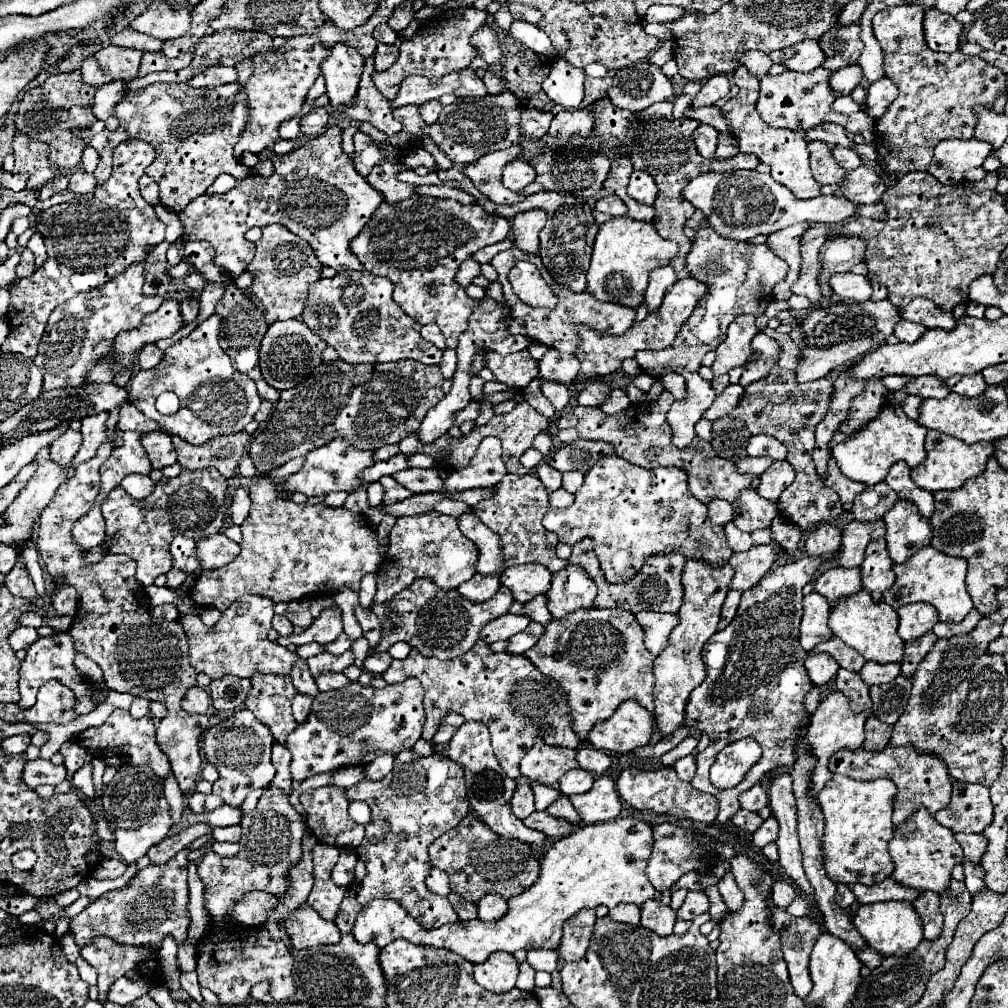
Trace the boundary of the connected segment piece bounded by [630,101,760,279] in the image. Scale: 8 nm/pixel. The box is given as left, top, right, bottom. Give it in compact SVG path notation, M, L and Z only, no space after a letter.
M662 101L662 103L654 103L642 111L636 113L634 119L634 143L632 143L632 151L630 151L630 159L634 163L634 169L642 169L648 171L656 185L658 185L658 197L654 201L654 209L656 209L656 217L654 217L654 225L658 229L658 235L668 239L668 241L676 241L678 243L678 255L670 261L670 267L676 271L678 279L688 277L684 259L686 253L690 249L690 241L684 235L684 223L686 219L692 215L694 207L682 197L682 191L686 187L686 183L702 173L710 173L710 171L734 171L734 169L756 169L756 165L760 163L760 159L756 155L744 155L738 153L738 157L730 157L726 161L718 161L718 159L702 159L702 155L698 155L696 145L692 141L692 131L700 125L694 119L674 119L672 117L672 101Z

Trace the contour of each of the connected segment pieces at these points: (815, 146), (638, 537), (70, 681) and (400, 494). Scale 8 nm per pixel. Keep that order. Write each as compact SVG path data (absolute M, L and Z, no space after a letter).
M810 141L808 143L808 151L810 151L810 169L814 179L820 185L826 183L838 183L844 177L844 169L838 167L838 163L834 161L834 157L830 155L830 147L822 141Z
M606 455L606 459L598 459L598 463L584 475L584 485L576 493L576 501L566 509L550 507L544 517L544 527L558 535L560 543L576 545L582 539L594 541L594 551L600 559L600 567L610 583L622 583L630 579L646 561L646 557L656 553L678 551L686 559L704 559L708 563L726 563L732 555L730 547L726 547L724 527L718 527L710 521L708 509L700 503L688 489L686 471L678 467L634 467L626 463L626 459L618 455Z
M58 633L52 637L40 637L36 643L32 643L28 647L28 655L20 667L20 703L18 707L32 707L36 701L36 693L38 689L48 683L48 681L60 681L62 685L70 687L78 699L78 715L86 715L90 711L96 709L94 701L92 701L92 693L94 693L94 683L86 677L82 677L76 667L74 667L74 643L72 643L72 635L70 633Z
M382 477L380 483L384 485L384 505L392 505L392 503L402 501L402 499L406 499L406 497L412 495L406 487L402 487L400 483L396 483L392 477Z

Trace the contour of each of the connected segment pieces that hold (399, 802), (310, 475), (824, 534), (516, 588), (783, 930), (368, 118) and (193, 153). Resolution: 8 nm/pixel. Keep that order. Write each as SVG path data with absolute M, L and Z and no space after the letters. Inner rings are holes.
M412 749L400 751L394 757L394 769L382 779L382 781L358 781L356 785L346 789L346 797L350 801L364 801L372 809L372 821L366 825L366 837L362 839L358 847L358 857L366 863L368 875L362 879L362 889L358 893L358 903L366 905L372 899L396 899L400 901L408 913L422 923L426 929L438 929L442 925L458 921L456 911L452 909L448 897L440 897L430 893L424 879L428 877L430 865L428 865L428 845L438 839L448 829L456 827L466 815L468 815L468 799L466 799L466 787L464 787L464 771L458 763L448 759L446 755L432 753L428 757L416 755Z
M334 439L330 441L328 445L324 447L318 447L314 451L310 451L306 455L306 463L304 467L290 475L284 483L284 487L294 493L294 491L300 491L308 497L314 497L314 495L322 495L322 493L332 493L332 491L352 491L356 489L358 485L362 485L362 481L358 479L358 475L370 467L374 463L372 459L372 451L356 451L352 449L350 445L344 443L344 439Z
M822 523L822 527L812 529L806 539L806 553L810 557L834 557L838 553L842 531L838 525Z
M516 565L502 573L500 583L508 587L516 601L526 603L550 589L552 573L542 565Z
M768 899L768 905L772 911L772 923L782 937L782 951L788 963L790 983L794 987L794 993L800 999L804 999L812 991L808 961L810 961L810 951L818 935L822 933L822 925L808 917L786 921L786 913L782 909L776 909L770 899Z
M368 57L366 65L364 65L358 95L354 99L354 105L336 107L336 111L346 115L346 117L350 117L350 119L354 119L354 121L360 121L360 123L366 121L366 123L374 125L378 131L382 131L384 135L398 135L402 125L392 117L390 103L374 87L372 73L374 73L374 59Z
M154 83L124 95L114 107L114 114L120 119L120 127L116 131L94 133L90 129L74 129L74 135L78 135L88 147L94 147L100 155L96 169L98 183L104 183L112 173L114 147L129 139L142 139L156 147L156 159L148 167L148 175L160 187L160 203L176 213L180 213L196 197L204 195L220 173L244 179L252 171L234 159L234 145L238 143L248 119L246 93L240 83L226 83L212 89L194 89L186 83ZM202 107L206 107L206 111L226 111L226 123L222 123L222 127L182 131L182 115L194 115L194 111L202 111Z

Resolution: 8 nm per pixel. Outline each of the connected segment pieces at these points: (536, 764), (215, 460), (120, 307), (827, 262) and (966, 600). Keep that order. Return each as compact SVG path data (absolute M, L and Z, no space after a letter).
M547 724L537 730L534 747L520 761L520 773L528 779L538 779L548 787L558 789L558 779L566 771L578 769L578 761L576 761L578 751L546 745L543 737L552 729L552 725Z
M246 431L214 437L202 445L190 445L184 439L172 435L172 443L178 453L178 463L182 469L206 469L216 467L224 477L232 477L238 469L238 463L250 447L252 435Z
M144 259L132 263L126 271L114 275L102 287L88 293L78 293L70 301L58 305L48 319L46 331L38 345L38 355L34 359L44 375L44 391L60 387L78 387L86 381L86 371L110 351L116 335L122 331L132 331L140 327L144 315L156 311L162 305L162 297L152 297L142 293L144 285Z
M836 235L836 237L830 237L822 245L820 259L822 259L824 269L820 275L820 283L822 283L820 291L824 297L832 295L832 289L828 285L830 275L850 271L854 265L864 261L864 253L866 253L866 239L862 239L862 237Z
M930 545L922 547L922 551L914 553L906 563L892 565L892 571L896 573L896 583L886 591L884 601L888 605L892 605L894 609L908 605L908 603L924 601L924 603L930 603L936 607L940 621L960 623L970 613L970 607L974 607L974 603L966 591L966 585L964 585L966 569L968 569L968 565L960 557L944 555Z

